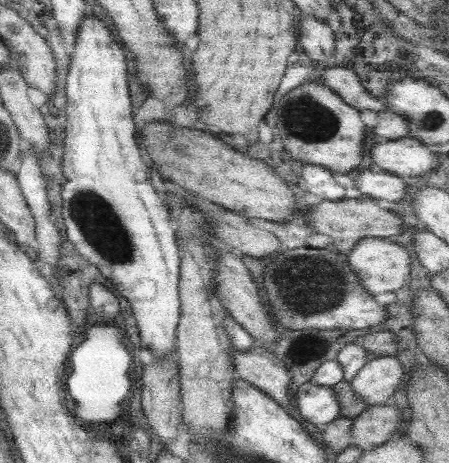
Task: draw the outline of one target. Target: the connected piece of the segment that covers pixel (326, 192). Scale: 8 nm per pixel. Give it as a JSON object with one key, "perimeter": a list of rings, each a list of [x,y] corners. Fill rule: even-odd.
{"perimeter":[[[302,163],[299,175],[305,184],[305,193],[318,196],[323,201],[335,202],[343,199],[344,189],[335,183],[324,166]]]}

